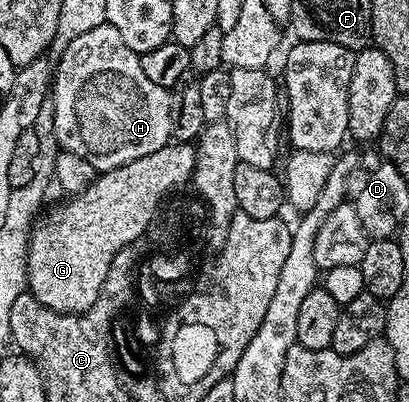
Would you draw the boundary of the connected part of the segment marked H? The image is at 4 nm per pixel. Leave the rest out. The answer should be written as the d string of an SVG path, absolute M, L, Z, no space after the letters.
M113 26L90 28L71 41L55 63L50 97L54 100L54 132L59 149L86 159L93 171L122 168L122 164L142 160L142 156L150 156L169 145L172 138L173 95L147 78L146 72L142 72L140 55L126 48L126 40Z

